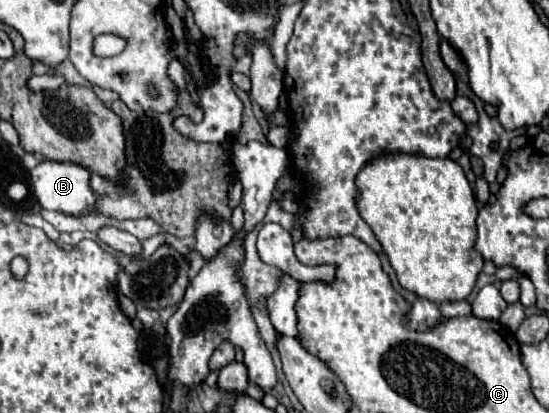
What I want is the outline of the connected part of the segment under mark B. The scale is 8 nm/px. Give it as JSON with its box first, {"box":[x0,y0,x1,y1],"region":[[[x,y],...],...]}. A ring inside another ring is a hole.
{"box":[31,160,95,214],"region":[[[43,160],[39,162],[33,172],[31,172],[31,184],[33,184],[33,194],[39,200],[39,204],[47,210],[61,210],[63,214],[85,214],[91,212],[95,194],[91,192],[89,186],[89,170],[85,170],[79,164],[67,164],[67,162],[53,162],[53,160]]]}

